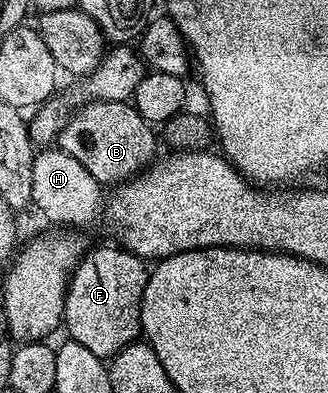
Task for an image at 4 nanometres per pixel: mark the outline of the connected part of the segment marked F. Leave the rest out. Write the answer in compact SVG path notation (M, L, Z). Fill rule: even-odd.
M115 245L90 250L75 265L66 287L64 330L68 338L82 344L98 358L109 360L142 334L142 297L148 266L130 250Z

